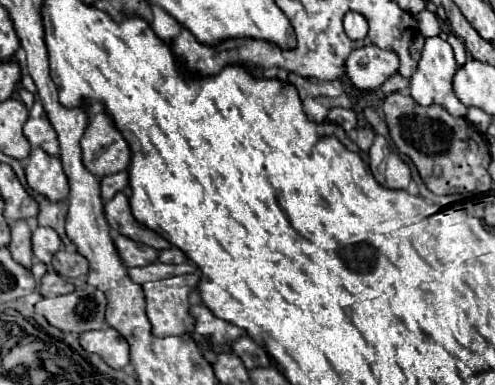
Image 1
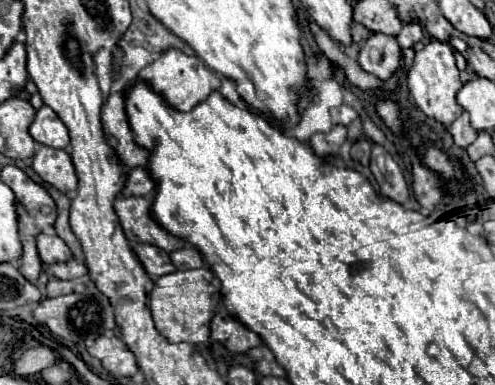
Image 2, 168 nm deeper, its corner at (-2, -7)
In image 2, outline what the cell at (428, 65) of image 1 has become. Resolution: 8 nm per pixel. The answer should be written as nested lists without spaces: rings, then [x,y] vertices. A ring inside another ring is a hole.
[[[433,40],[421,52],[417,52],[415,62],[407,74],[407,86],[409,86],[409,92],[415,98],[417,106],[429,118],[435,118],[437,122],[441,122],[445,126],[453,124],[463,114],[463,108],[455,102],[455,94],[463,84],[459,80],[459,70],[455,66],[453,48],[449,44]]]

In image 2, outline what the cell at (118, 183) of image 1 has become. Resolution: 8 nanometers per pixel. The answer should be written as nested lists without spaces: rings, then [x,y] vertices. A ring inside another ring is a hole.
[[[133,168],[125,174],[123,196],[151,196],[155,190],[155,182],[149,178],[145,168]]]

